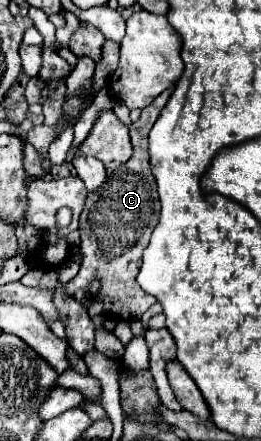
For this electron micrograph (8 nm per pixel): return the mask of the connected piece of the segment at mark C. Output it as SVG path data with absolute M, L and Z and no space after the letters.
M171 88L165 90L161 96L157 96L153 104L141 112L139 120L129 126L135 154L119 170L107 176L107 180L95 192L87 194L87 202L79 218L81 250L85 258L79 274L75 276L73 282L65 284L65 288L69 294L75 294L77 288L87 290L87 284L93 278L99 278L103 284L101 300L105 302L105 312L115 318L125 318L125 320L141 318L157 302L153 296L145 294L143 288L139 288L137 274L141 268L141 254L149 244L149 236L157 226L161 212L157 184L149 164L147 136L151 126L159 118L161 110L165 108L169 96L171 96Z

